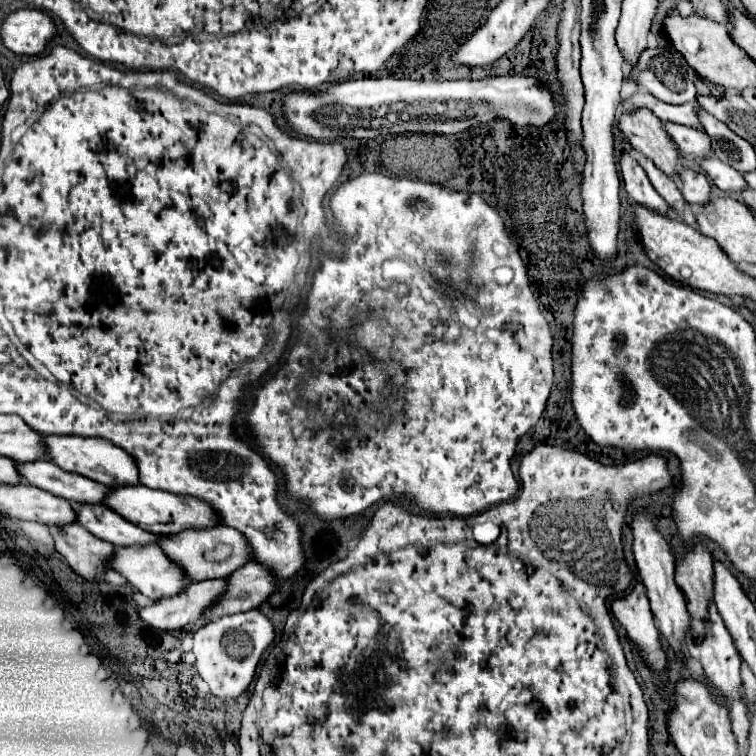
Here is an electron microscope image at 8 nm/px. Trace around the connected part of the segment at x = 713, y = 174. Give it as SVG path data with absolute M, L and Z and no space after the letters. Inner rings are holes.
M710 158L710 160L702 160L702 168L706 170L706 174L714 180L714 184L724 190L724 192L744 192L748 188L746 180L742 174L738 174L734 168L730 168L728 164L720 162L718 158Z

